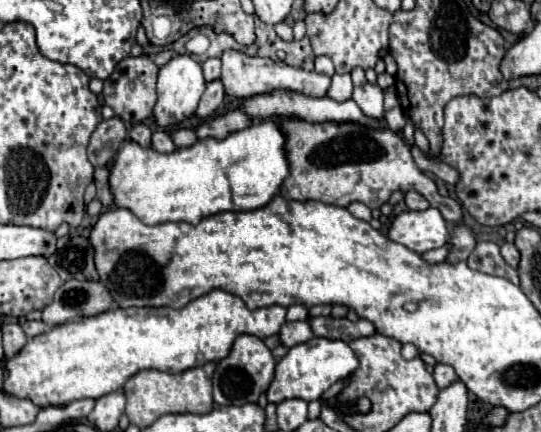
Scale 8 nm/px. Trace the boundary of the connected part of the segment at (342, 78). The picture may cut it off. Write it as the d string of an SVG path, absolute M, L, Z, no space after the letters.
M335 74L327 96L333 98L333 100L349 100L351 98L351 92L353 92L351 76L349 74Z

